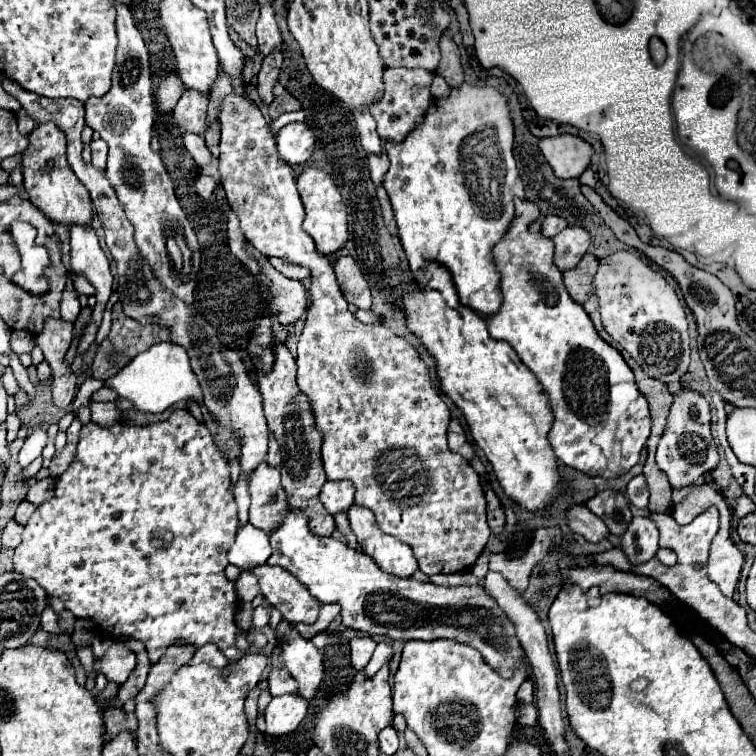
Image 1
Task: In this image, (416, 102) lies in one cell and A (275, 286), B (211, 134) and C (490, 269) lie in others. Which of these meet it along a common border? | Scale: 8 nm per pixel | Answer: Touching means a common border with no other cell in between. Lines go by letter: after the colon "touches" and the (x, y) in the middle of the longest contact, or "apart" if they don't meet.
A: apart
B: apart
C: touches (413, 129)

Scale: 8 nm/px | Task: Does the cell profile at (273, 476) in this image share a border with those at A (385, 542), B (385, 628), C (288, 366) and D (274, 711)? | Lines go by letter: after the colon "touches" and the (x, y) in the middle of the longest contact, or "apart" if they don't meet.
A: apart
B: touches (282, 522)
C: touches (283, 488)
D: apart

